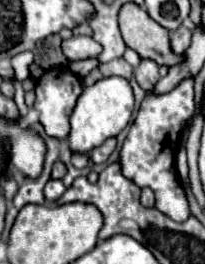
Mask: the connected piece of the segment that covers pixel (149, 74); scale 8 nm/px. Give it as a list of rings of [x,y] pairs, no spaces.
[[[141,59],[139,67],[135,69],[135,79],[145,91],[153,89],[155,83],[159,81],[159,65],[151,59]]]

